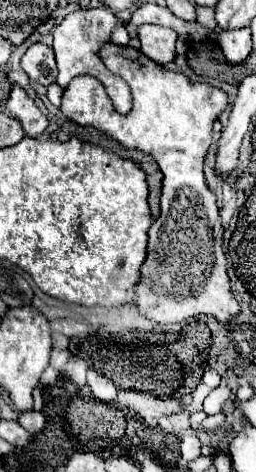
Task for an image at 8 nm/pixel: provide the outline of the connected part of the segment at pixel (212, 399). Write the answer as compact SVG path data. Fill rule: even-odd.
M217 387L217 389L213 389L209 395L207 395L207 399L203 401L203 411L207 413L207 415L215 415L215 413L219 413L221 409L223 409L223 403L229 399L229 395L231 395L231 389L229 387Z

